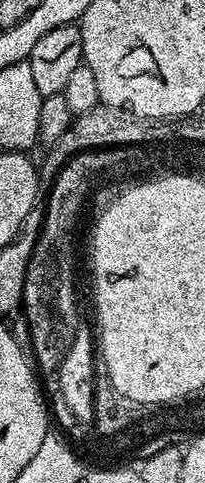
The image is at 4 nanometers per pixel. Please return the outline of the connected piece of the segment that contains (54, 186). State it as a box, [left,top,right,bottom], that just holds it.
[21,152,117,427]

